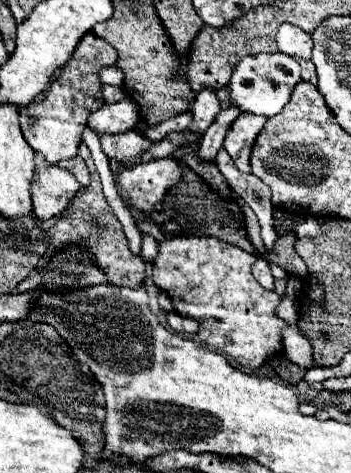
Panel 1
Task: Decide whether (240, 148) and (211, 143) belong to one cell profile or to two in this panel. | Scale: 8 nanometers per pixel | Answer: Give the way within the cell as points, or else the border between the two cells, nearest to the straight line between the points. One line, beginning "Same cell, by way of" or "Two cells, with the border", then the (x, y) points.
Two cells, with the border (223, 146), (223, 142), (225, 136), (227, 135), (227, 131), (233, 126), (233, 123), (235, 122), (235, 119), (239, 117), (240, 112)

